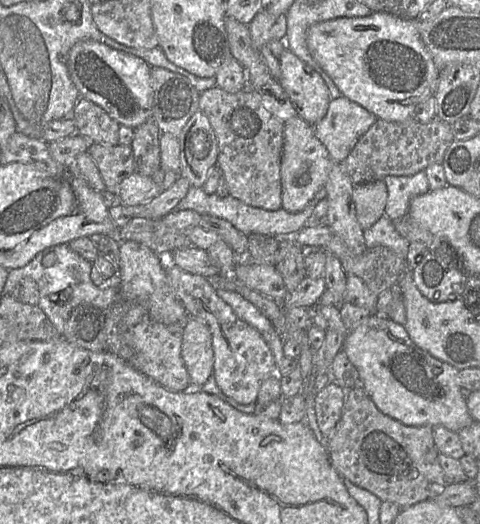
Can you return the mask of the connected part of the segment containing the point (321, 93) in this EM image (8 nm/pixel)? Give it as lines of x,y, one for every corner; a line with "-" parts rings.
288,48
280,56
278,82
305,122
314,126
325,116
331,97
324,80

